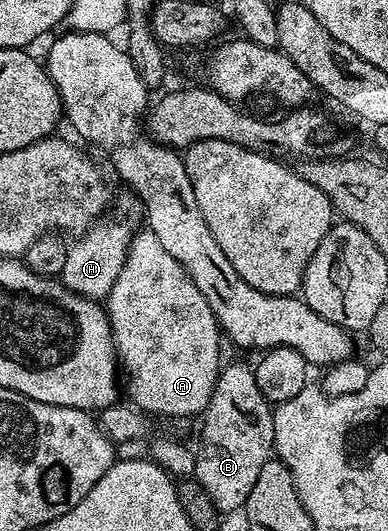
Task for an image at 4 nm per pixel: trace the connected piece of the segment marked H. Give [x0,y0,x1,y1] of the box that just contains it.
[60,192,144,300]

